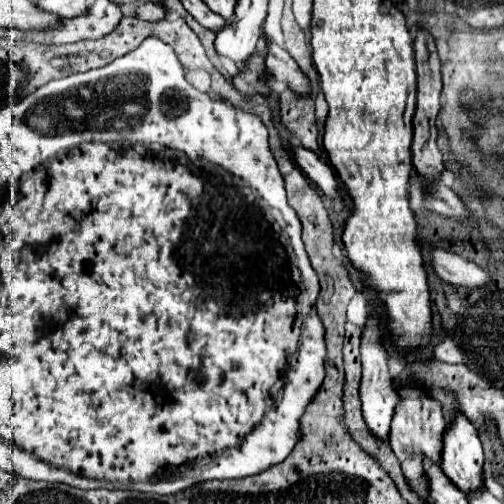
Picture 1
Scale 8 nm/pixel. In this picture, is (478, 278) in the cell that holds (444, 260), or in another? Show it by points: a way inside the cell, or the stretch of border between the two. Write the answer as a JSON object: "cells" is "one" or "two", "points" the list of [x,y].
{"cells":"one","points":[[461,269]]}

